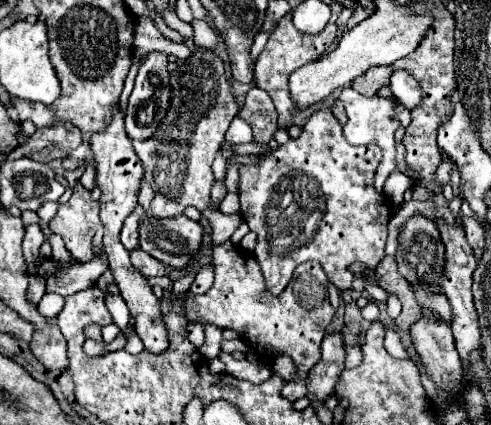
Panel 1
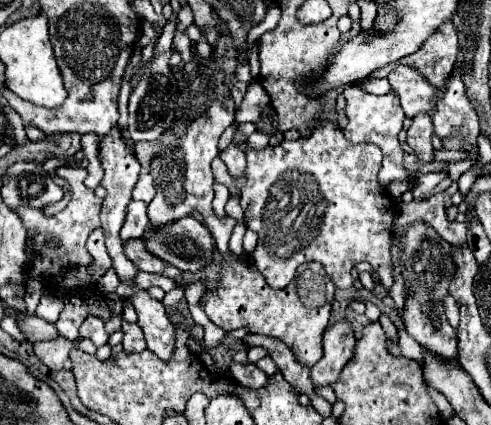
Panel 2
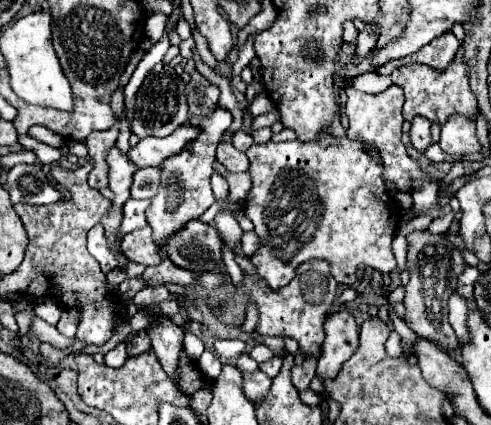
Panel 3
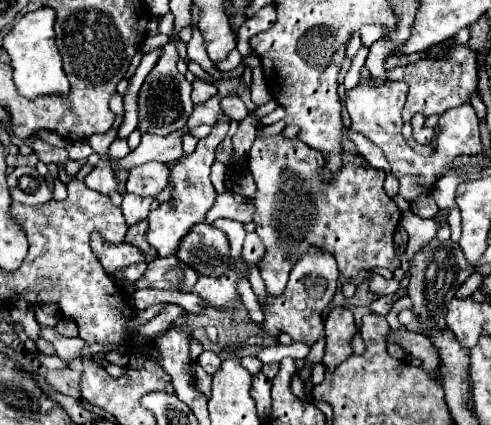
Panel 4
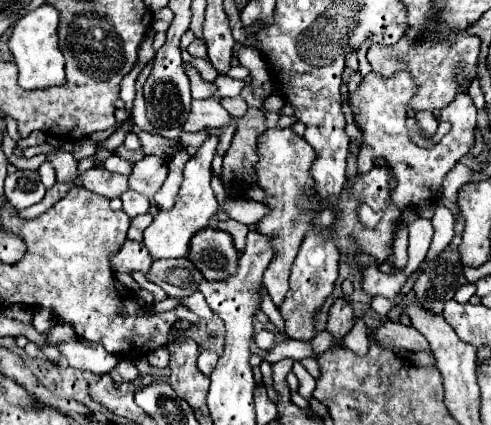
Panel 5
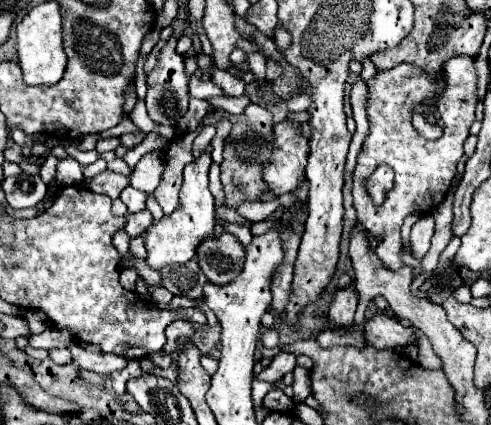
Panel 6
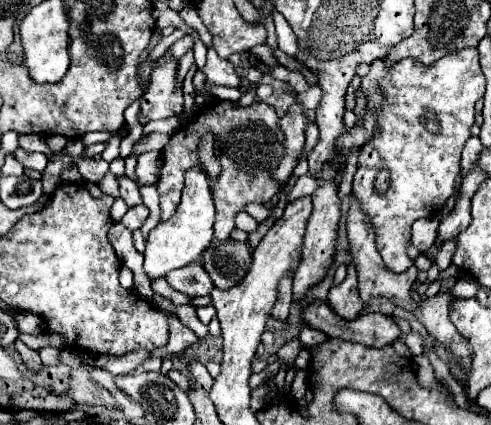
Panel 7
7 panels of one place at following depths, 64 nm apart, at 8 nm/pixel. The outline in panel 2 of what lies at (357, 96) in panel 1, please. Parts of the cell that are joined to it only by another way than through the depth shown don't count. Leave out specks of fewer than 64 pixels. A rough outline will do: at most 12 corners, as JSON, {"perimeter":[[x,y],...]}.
{"perimeter":[[346,86],[344,130],[384,154],[380,184],[410,180],[398,142],[404,112],[390,90]]}

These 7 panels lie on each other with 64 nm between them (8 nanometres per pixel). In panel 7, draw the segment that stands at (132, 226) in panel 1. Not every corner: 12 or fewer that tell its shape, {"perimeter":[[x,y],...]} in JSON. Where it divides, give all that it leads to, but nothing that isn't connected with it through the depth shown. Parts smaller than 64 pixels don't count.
{"perimeter":[[118,176],[120,198],[128,206],[142,202],[138,186],[128,176]]}

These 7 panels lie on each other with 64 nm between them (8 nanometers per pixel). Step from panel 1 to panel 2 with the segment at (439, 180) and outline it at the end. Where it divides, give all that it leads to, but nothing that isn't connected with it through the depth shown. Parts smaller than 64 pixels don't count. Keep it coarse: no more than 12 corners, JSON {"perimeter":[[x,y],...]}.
{"perimeter":[[432,172],[416,178],[414,200],[428,200],[446,172]]}

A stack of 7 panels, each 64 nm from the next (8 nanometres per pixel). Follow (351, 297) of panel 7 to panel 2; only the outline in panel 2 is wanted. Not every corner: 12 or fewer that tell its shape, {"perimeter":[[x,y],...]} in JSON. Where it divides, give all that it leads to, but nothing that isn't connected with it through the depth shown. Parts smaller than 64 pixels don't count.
{"perimeter":[[348,320],[324,332],[324,356],[312,366],[312,384],[328,386],[356,346]]}

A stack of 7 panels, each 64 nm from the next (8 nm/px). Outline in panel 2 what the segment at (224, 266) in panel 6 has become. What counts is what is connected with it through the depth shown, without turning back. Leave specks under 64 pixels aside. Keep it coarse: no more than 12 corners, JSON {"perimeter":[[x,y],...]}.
{"perimeter":[[188,216],[144,232],[148,250],[184,272],[212,262],[216,240]]}

